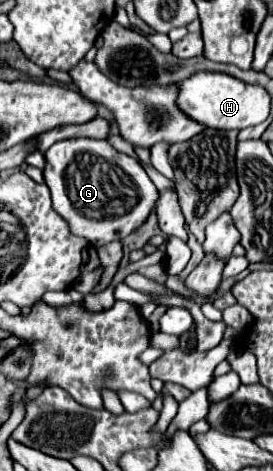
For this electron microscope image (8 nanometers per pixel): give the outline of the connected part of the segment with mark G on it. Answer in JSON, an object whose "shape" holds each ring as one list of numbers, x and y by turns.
{"shape":[[64,139,54,143,46,153,46,167,44,167,44,181,52,193,54,209,68,221,70,231,76,237,86,239,94,247,102,247,110,241,128,237,130,233,138,231,140,225,148,219,154,203,158,199,158,189,142,169,142,165,120,151,116,151,108,141,98,139]]}

